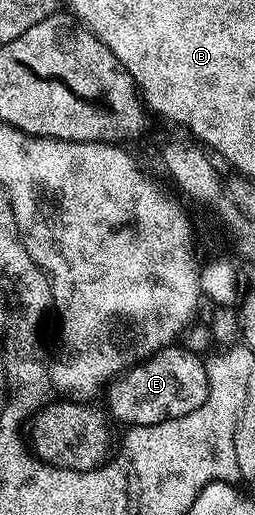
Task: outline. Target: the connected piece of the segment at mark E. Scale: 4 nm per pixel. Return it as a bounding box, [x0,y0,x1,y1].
[108,346,209,428]

